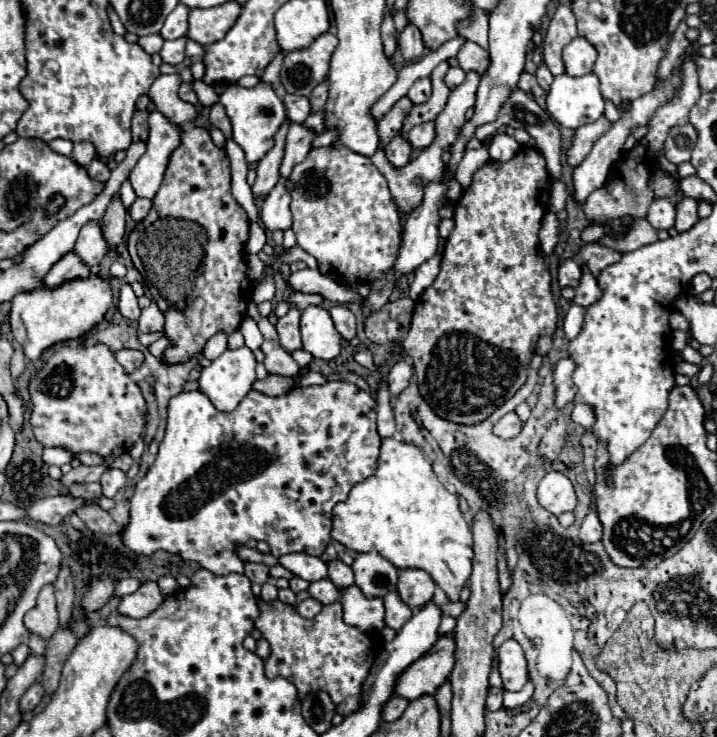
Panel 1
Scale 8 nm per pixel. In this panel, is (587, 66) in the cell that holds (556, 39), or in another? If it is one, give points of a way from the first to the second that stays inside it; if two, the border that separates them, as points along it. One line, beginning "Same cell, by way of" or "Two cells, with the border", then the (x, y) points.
Two cells, with the border (565, 73), (565, 65), (563, 64), (562, 59), (563, 48), (567, 44), (569, 44), (569, 42), (571, 42), (573, 38), (578, 37)

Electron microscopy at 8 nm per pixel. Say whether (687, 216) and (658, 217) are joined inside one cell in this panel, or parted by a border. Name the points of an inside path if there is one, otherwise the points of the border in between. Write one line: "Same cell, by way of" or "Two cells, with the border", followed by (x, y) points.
Two cells, with the border (674, 227), (676, 220), (676, 205), (684, 197)

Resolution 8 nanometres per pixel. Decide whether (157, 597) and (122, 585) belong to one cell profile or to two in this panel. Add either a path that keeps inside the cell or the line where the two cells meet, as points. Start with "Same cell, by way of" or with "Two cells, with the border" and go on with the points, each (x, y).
Two cells, with the border (117, 600), (120, 600), (123, 596), (127, 596), (127, 594), (132, 594), (133, 592), (136, 592), (142, 586), (142, 583)

